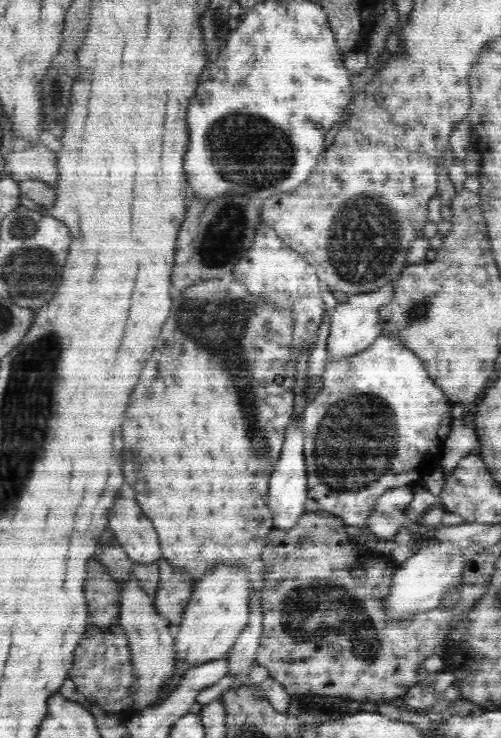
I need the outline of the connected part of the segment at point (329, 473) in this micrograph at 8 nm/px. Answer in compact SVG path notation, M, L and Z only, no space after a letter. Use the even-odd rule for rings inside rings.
M388 336L378 337L366 350L352 357L328 358L321 377L323 387L303 412L307 512L328 512L340 518L344 525L364 528L383 492L401 486L413 490L422 484L414 480L424 480L440 468L436 464L442 460L444 442L455 419L452 414L454 404L424 372L424 363L416 354Z

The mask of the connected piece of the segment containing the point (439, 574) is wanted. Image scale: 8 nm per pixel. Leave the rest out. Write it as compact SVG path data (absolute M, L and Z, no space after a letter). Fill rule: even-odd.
M430 544L428 548L414 552L414 556L407 558L400 564L392 580L391 594L386 598L386 611L391 618L398 620L408 618L410 614L426 610L439 610L440 602L448 590L459 591L462 582L464 558L462 550L456 544Z

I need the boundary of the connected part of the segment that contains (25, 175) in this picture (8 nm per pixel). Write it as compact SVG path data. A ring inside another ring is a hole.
M45 145L10 152L4 160L5 176L10 174L18 182L24 180L46 182L55 188L59 180L56 156L57 154Z

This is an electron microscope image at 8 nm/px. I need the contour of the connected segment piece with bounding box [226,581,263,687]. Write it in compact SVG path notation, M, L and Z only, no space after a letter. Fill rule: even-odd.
M261 581L255 583L256 592L251 594L250 614L248 615L248 624L238 634L234 641L233 648L226 656L228 663L228 675L236 676L235 685L250 684L249 670L254 666L258 648L260 648L260 639L263 631L262 608L260 608L260 589Z

